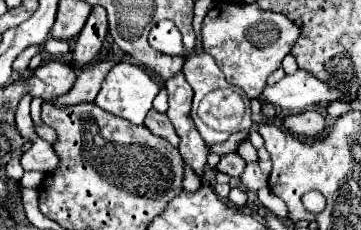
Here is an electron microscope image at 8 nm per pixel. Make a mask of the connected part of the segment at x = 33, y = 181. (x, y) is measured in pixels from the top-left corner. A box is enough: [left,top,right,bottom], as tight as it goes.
[18,171,44,189]

